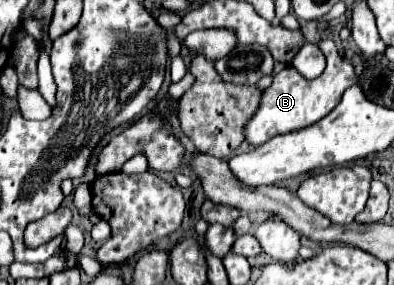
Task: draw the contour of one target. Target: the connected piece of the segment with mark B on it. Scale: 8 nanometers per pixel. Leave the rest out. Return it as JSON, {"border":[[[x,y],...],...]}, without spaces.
{"border":[[[321,39],[318,46],[328,61],[324,73],[316,79],[304,79],[296,69],[282,69],[278,75],[274,75],[274,83],[262,93],[260,109],[256,111],[254,119],[248,121],[248,127],[246,127],[248,143],[262,145],[276,135],[304,129],[304,127],[320,121],[322,117],[328,115],[328,107],[336,107],[340,103],[342,93],[348,87],[352,87],[354,83],[358,83],[354,67],[338,53],[334,41]]]}

